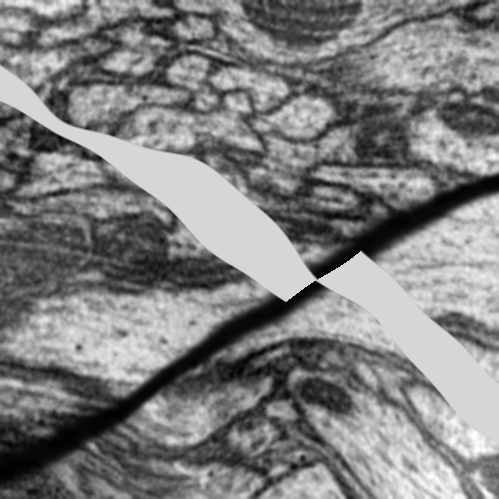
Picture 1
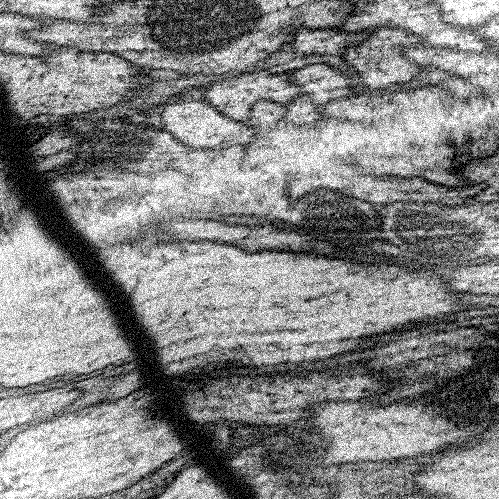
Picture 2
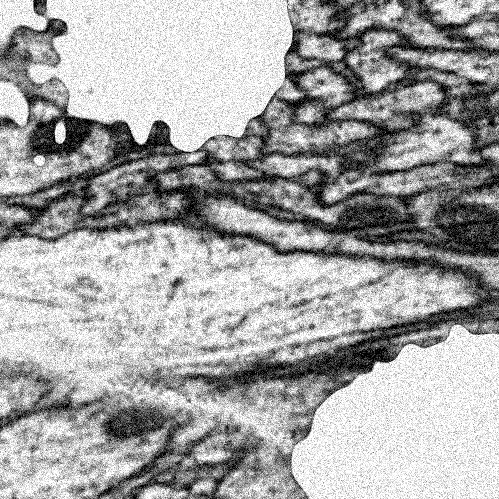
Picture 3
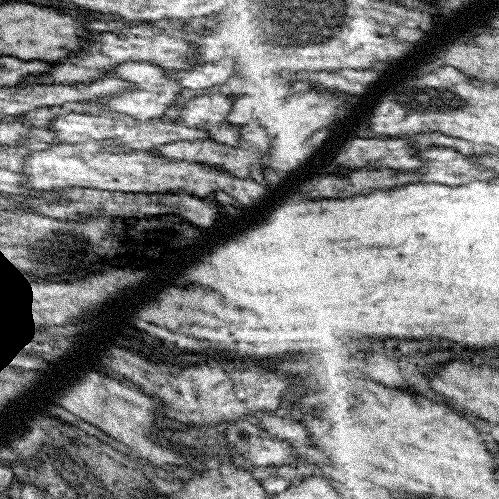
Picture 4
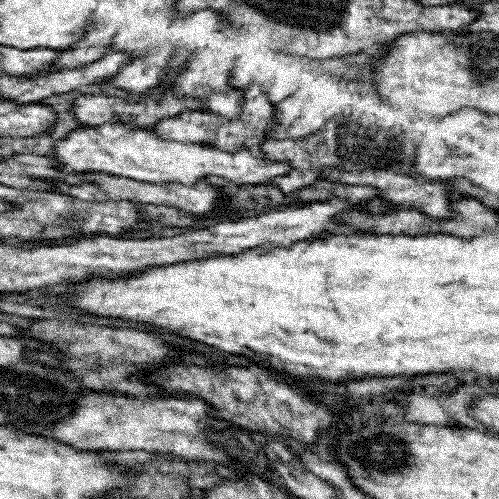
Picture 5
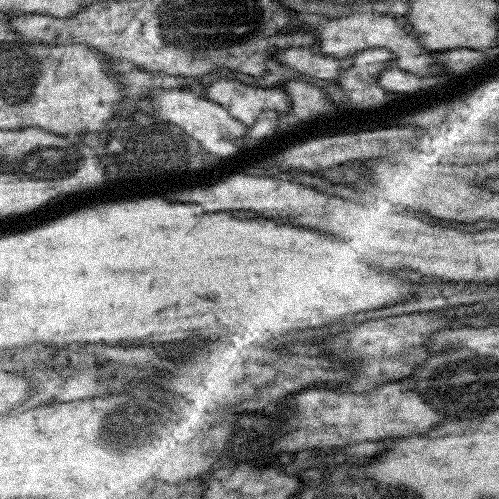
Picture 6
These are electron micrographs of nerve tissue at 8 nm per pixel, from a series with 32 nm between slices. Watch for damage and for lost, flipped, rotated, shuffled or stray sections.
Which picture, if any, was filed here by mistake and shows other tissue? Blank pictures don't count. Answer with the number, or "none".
none

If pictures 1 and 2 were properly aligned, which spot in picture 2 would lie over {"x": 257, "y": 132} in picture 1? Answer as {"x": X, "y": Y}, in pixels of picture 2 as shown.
{"x": 251, "y": 143}

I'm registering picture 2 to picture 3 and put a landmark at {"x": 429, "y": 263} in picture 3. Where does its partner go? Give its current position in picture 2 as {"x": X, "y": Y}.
{"x": 393, "y": 271}

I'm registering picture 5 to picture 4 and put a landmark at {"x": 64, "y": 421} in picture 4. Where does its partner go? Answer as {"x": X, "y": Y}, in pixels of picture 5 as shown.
{"x": 104, "y": 464}

